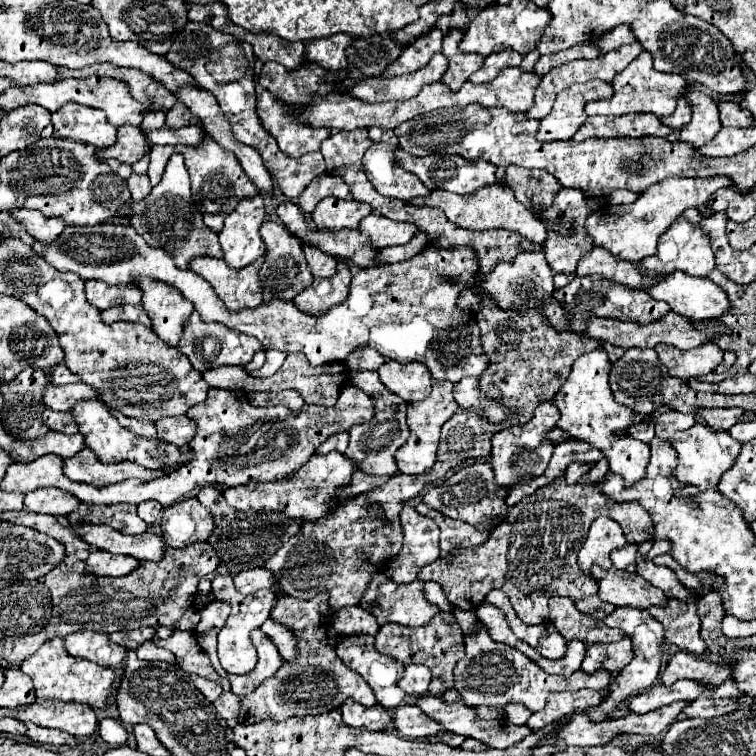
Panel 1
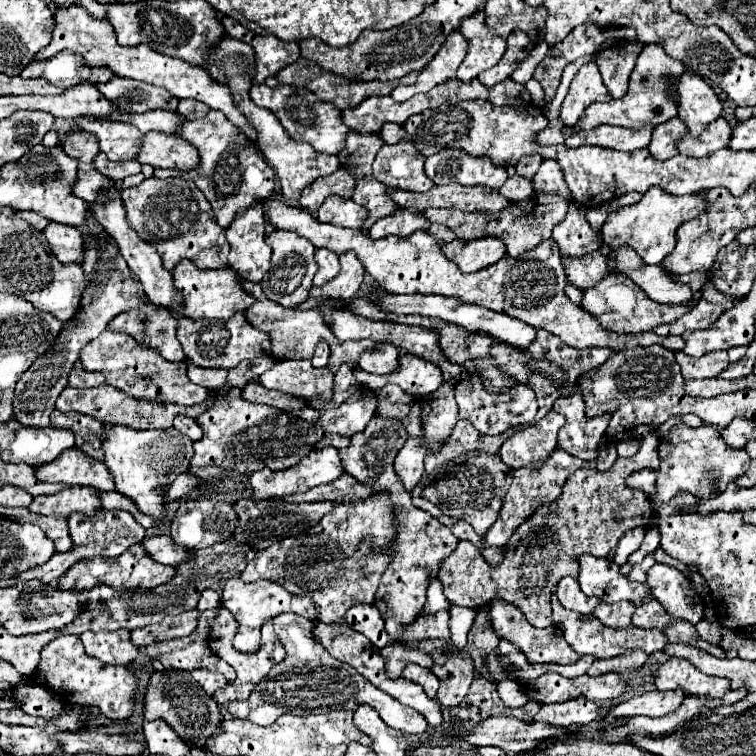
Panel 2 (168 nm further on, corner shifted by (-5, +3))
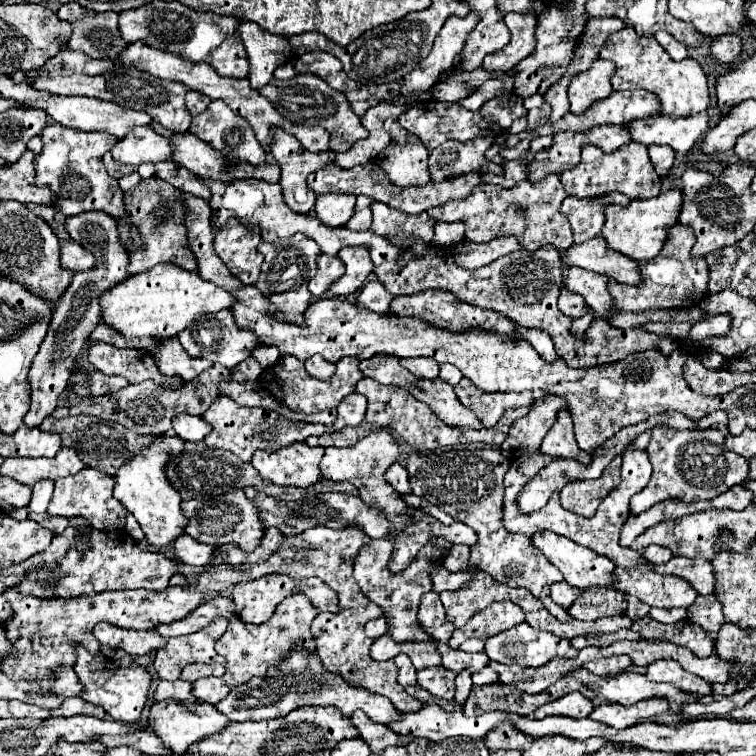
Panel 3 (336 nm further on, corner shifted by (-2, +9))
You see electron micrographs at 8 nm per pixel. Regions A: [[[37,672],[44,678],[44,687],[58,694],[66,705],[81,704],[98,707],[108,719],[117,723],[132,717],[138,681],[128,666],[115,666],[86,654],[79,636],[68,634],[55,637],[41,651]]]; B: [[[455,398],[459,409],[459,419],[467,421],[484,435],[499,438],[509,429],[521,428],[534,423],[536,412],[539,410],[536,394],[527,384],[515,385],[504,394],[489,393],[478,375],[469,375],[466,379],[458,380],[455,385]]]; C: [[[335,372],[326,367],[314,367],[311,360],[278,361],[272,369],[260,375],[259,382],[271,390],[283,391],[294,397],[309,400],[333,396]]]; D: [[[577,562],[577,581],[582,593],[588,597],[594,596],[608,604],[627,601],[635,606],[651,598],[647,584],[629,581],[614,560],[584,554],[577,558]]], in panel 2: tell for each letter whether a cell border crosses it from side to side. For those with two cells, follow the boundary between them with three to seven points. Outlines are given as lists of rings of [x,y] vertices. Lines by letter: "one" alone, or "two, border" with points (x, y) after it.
A: one
B: one
C: one
D: one

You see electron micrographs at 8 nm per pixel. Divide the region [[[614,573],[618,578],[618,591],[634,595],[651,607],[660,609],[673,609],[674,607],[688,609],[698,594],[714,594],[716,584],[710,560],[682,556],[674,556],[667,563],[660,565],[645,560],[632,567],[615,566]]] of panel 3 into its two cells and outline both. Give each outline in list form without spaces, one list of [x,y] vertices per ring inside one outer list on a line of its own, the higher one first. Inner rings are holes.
[[[674,556],[667,563],[654,564],[653,568],[661,574],[687,579],[698,594],[714,594],[716,580],[710,560]]]
[[[644,561],[632,567],[615,566],[618,591],[638,597],[651,607],[688,609],[698,596],[695,588],[683,577],[666,575],[655,571],[654,563]]]

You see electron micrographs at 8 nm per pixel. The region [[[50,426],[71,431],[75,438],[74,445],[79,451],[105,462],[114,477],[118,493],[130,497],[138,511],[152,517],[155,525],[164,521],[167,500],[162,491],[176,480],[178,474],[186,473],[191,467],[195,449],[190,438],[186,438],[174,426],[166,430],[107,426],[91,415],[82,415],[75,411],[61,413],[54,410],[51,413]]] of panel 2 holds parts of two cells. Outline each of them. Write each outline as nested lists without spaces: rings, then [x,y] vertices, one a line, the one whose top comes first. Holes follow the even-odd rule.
[[[54,410],[50,417],[50,426],[57,429],[67,429],[72,432],[75,438],[74,445],[79,451],[105,462],[103,451],[103,440],[105,424],[91,415],[78,414],[75,411],[61,413]]]
[[[106,425],[103,431],[105,464],[114,477],[116,491],[130,497],[138,511],[152,517],[155,525],[162,523],[167,503],[162,491],[176,480],[178,474],[186,473],[191,467],[195,452],[193,441],[174,426],[166,430],[134,430],[131,427]]]

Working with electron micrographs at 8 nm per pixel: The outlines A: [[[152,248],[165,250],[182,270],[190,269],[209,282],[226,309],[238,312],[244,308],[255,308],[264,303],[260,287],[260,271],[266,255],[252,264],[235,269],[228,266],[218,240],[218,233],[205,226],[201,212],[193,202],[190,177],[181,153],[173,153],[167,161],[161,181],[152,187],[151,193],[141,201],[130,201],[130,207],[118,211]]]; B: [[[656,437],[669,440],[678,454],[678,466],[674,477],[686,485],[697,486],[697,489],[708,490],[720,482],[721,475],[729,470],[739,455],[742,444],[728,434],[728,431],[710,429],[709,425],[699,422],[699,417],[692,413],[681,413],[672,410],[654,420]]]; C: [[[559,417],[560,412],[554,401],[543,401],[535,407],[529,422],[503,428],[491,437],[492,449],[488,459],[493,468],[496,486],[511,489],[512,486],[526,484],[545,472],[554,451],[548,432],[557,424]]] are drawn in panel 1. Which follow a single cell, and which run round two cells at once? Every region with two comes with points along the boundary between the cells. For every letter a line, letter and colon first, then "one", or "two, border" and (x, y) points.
A: two, border (223, 257), (198, 255), (189, 263), (190, 268)
B: two, border (698, 422), (687, 429), (676, 431), (668, 439)
C: one

